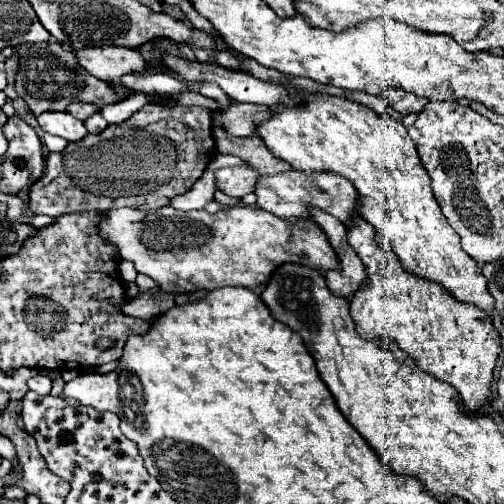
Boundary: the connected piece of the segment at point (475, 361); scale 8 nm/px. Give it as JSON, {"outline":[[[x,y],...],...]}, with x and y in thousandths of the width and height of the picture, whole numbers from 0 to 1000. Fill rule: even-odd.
{"outline":[[[702,429],[694,440],[690,484],[722,520],[730,544],[718,571],[694,595],[694,623],[710,659],[722,671],[766,671],[770,679],[786,679],[837,734],[897,762],[929,813],[948,813],[968,798],[976,790],[976,738],[992,702],[992,663],[976,631],[948,607],[905,595],[873,563],[798,536],[790,508],[750,480],[742,448],[714,429]],[[710,623],[734,635],[742,631],[746,639],[766,631],[774,643],[710,643]]]}

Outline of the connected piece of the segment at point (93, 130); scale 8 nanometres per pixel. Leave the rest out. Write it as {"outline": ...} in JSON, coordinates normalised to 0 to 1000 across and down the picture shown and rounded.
{"outline":[[[190,222],[187,230],[179,230],[179,234],[167,242],[167,250],[171,250],[171,258],[175,258],[179,266],[194,266],[194,262],[202,262],[202,258],[214,250],[214,242]]]}

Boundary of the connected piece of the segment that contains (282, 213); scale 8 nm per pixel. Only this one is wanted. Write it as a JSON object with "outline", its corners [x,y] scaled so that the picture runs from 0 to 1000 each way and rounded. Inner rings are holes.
{"outline":[[[571,337],[544,349],[516,349],[508,369],[512,409],[552,425],[556,433],[611,433],[611,409],[631,409],[635,417],[667,429],[675,440],[690,444],[702,421],[702,401],[710,397],[710,381],[702,381],[702,369],[694,357],[679,353],[675,345],[659,341],[627,341],[619,349],[607,349],[595,337]]]}

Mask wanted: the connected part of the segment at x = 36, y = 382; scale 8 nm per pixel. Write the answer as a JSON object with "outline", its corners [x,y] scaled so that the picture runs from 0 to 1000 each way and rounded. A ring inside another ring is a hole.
{"outline":[[[71,742],[56,754],[56,770],[67,774],[71,782],[95,782],[99,770],[103,770],[103,758],[99,758],[99,750],[91,750],[83,742]]]}

